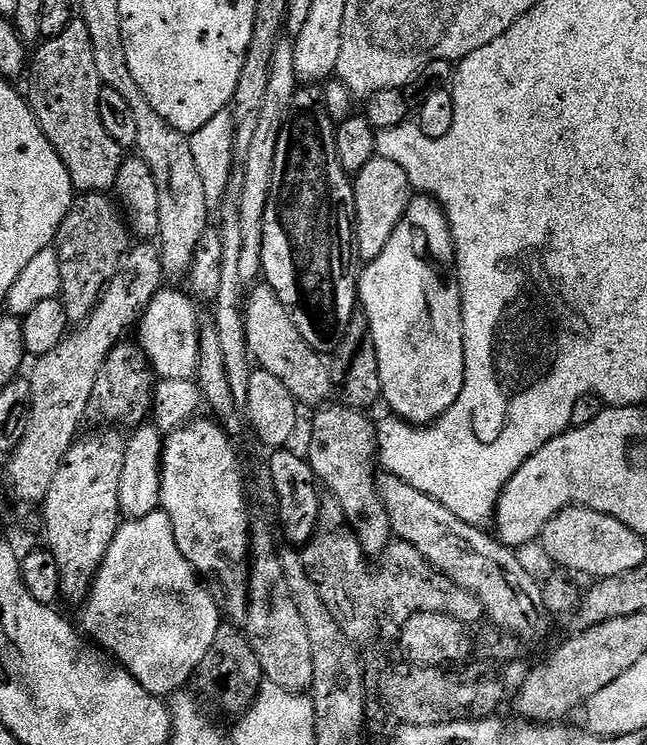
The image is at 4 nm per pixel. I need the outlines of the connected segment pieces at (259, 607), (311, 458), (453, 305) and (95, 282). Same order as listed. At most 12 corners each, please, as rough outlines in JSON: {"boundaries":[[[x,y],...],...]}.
{"boundaries":[[[283,583],[253,603],[246,635],[267,683],[311,689],[306,622]],[[328,402],[306,459],[366,556],[394,533],[380,496],[376,424]],[[409,199],[358,276],[380,391],[428,426],[462,394],[444,210]],[[104,194],[77,195],[56,235],[72,322],[97,311],[128,248]]]}

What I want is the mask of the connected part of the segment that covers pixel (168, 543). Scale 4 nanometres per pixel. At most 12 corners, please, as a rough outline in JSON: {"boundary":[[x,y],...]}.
{"boundary":[[172,519],[121,523],[83,631],[168,698],[222,609]]}

